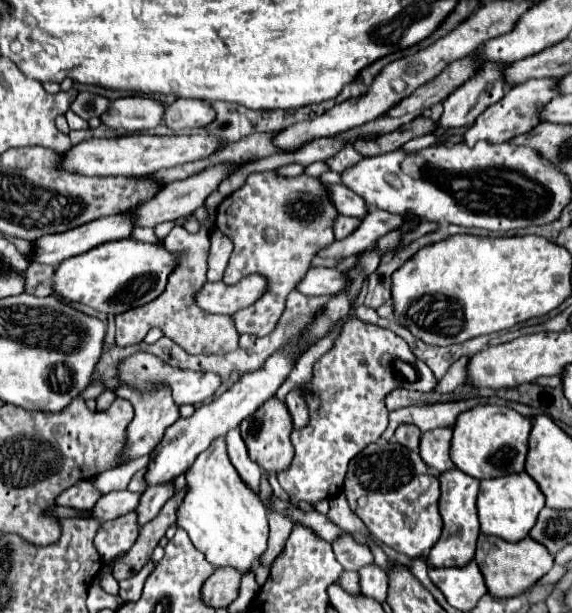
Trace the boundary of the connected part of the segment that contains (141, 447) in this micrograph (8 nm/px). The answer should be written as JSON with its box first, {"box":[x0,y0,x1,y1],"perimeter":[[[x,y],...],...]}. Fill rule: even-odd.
{"box":[113,384,179,460],"perimeter":[[[163,384],[157,388],[151,388],[147,392],[141,392],[141,390],[133,390],[131,386],[117,386],[113,390],[113,394],[117,398],[125,398],[133,404],[135,408],[135,418],[131,422],[131,428],[129,428],[129,438],[127,438],[127,448],[125,448],[125,456],[129,460],[135,460],[139,456],[145,456],[145,454],[151,454],[153,448],[161,442],[165,430],[179,418],[179,406],[175,404],[173,396],[171,396],[171,390]]]}

